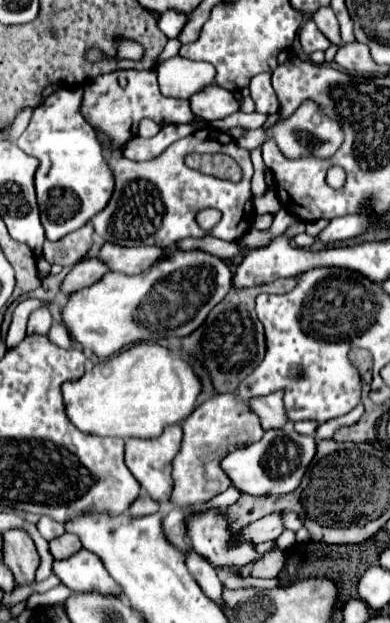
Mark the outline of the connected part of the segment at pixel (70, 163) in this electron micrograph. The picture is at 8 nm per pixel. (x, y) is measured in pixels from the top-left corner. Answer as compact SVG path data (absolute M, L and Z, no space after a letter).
M58 87L36 107L28 129L16 141L24 153L40 161L34 187L48 241L58 241L88 223L106 207L114 191L114 177L96 141L96 131L80 115L83 94L83 87Z

